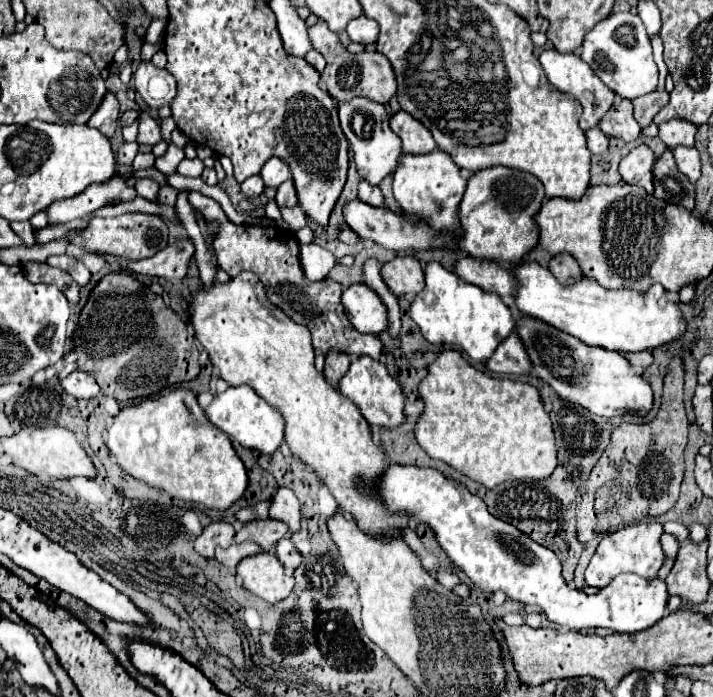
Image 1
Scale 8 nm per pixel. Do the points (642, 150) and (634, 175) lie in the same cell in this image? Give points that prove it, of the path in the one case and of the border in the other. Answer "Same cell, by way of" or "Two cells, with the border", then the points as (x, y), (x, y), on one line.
Same cell, by way of (634, 161)

